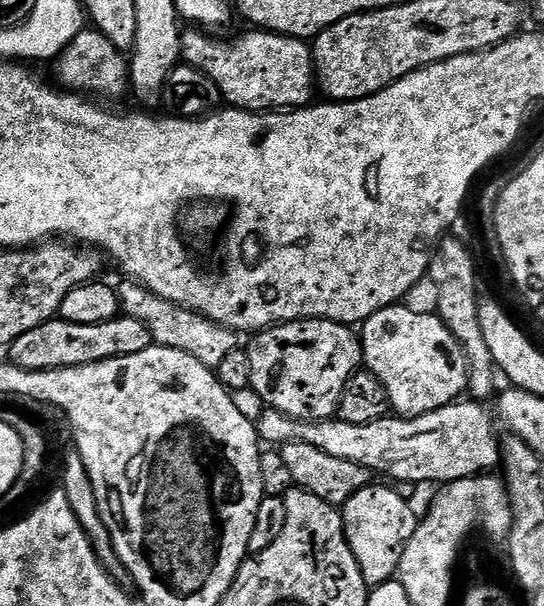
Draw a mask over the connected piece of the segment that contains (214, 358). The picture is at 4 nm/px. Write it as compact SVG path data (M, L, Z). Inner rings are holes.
M124 279L115 291L120 311L126 316L143 322L158 347L183 350L184 353L191 354L193 358L215 370L218 364L227 358L227 354L231 354L231 350L239 346L238 335L232 329L214 324L212 320L197 312L180 308L177 304L159 298L137 281Z

